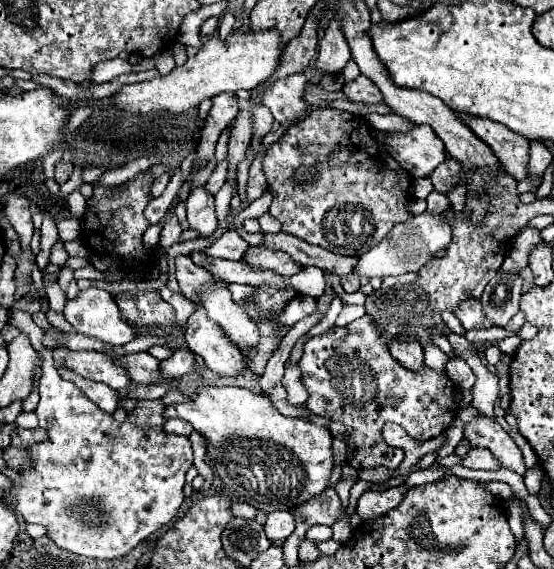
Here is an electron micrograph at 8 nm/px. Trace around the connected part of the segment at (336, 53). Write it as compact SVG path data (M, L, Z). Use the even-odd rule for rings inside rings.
M333 17L323 31L323 37L319 41L319 57L317 67L325 73L341 73L345 63L351 59L351 51L347 45L347 39L341 29L341 19Z

